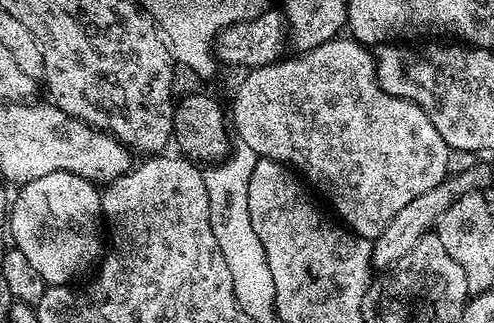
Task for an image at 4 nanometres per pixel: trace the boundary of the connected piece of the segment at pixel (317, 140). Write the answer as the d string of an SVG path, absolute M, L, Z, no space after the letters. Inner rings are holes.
M335 39L315 49L299 52L294 55L298 57L290 57L287 61L278 59L272 65L251 68L245 74L247 77L239 83L238 90L234 93L234 106L231 108L229 106L228 113L232 118L233 132L241 144L252 147L252 151L258 154L259 158L281 161L294 171L299 169L330 200L331 207L347 221L342 220L354 233L373 239L380 235L380 231L384 231L384 227L388 227L388 223L392 223L392 215L400 212L407 203L412 203L412 199L416 199L416 195L424 195L424 191L432 191L432 187L436 187L441 181L446 180L448 176L446 168L450 165L452 150L449 145L444 143L440 131L436 131L436 127L432 127L432 119L428 119L428 115L424 115L424 111L419 105L413 105L411 101L405 101L396 95L388 95L388 91L384 91L380 87L376 76L376 61L371 50L361 41L342 40Z

